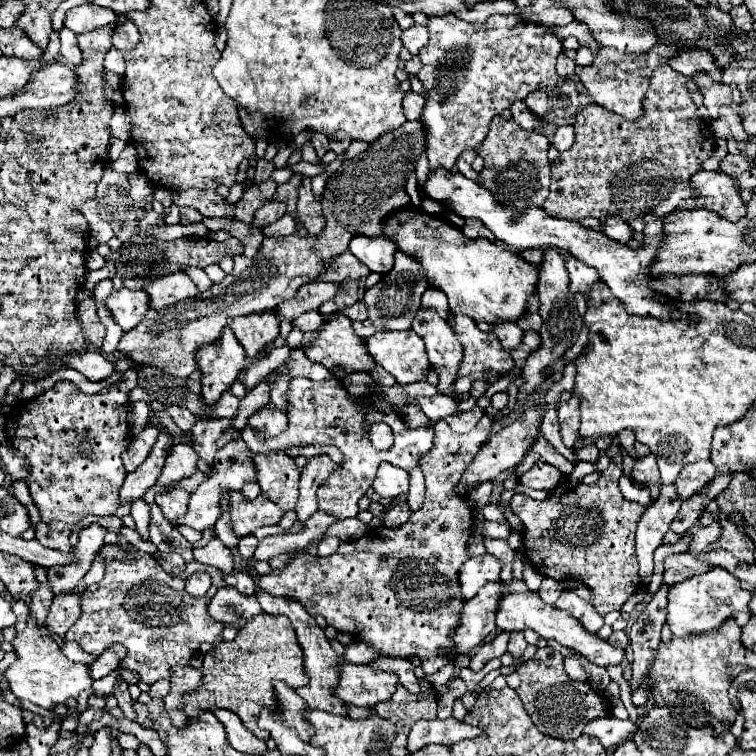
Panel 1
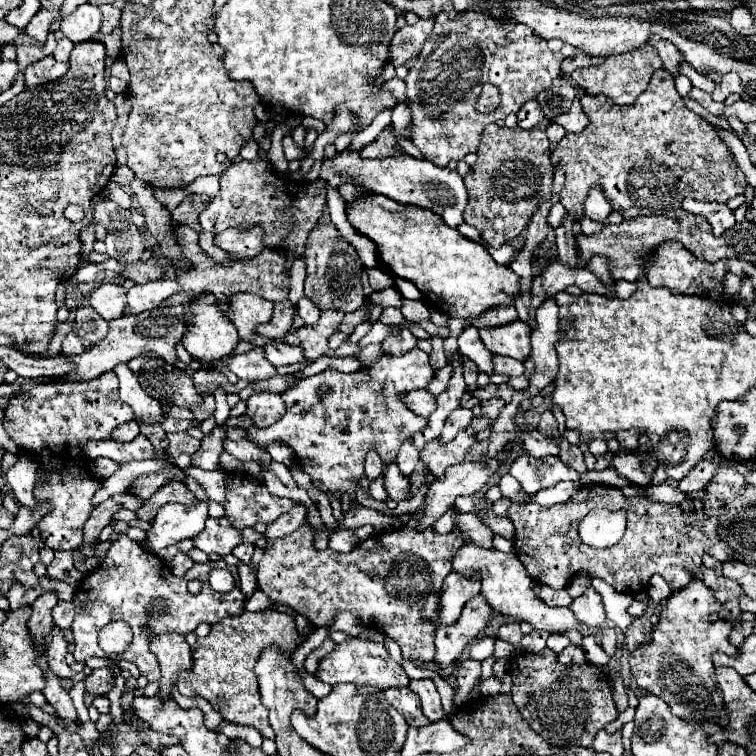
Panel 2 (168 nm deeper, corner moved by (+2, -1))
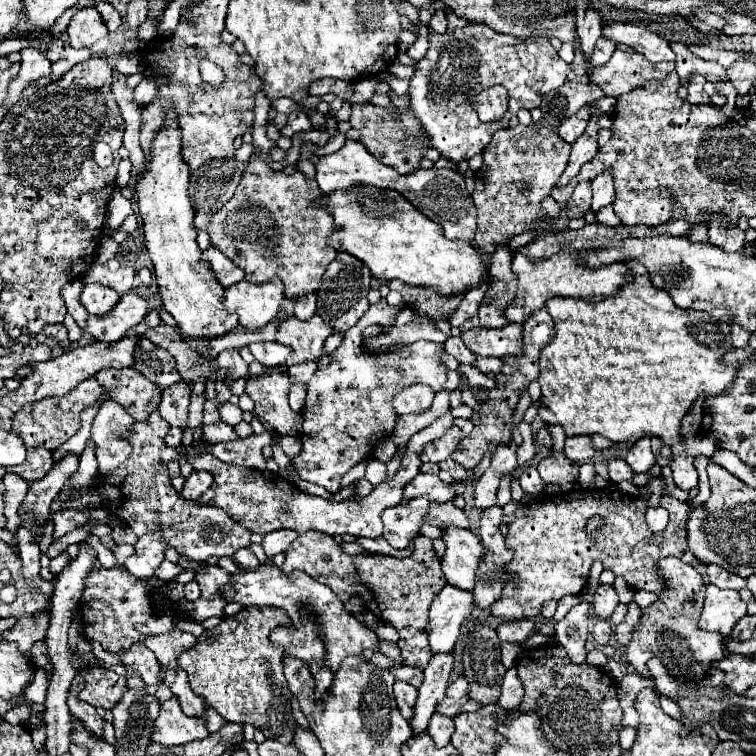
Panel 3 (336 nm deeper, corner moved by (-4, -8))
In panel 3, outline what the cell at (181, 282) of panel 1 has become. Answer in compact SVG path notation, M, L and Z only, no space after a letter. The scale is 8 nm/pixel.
M126 294L118 302L118 308L106 316L90 316L86 330L96 340L120 340L132 326L136 326L148 312L148 302L142 296Z

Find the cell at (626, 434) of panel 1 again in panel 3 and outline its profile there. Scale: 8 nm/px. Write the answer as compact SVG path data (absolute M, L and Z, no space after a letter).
M650 438L638 440L638 442L628 450L626 462L630 464L630 468L632 468L634 472L648 472L648 470L656 464L656 460L654 460L654 456L652 456L652 452L650 452Z

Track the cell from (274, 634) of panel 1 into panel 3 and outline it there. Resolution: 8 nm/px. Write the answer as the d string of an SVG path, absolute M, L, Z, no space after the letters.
M244 608L236 616L222 620L216 628L204 630L204 634L198 638L198 644L180 656L180 666L188 672L192 692L202 696L206 700L206 706L214 708L224 720L240 724L248 722L254 728L262 730L266 738L290 744L292 730L296 724L290 710L292 693L287 688L283 673L283 651L278 645L269 641L270 632L278 626L290 626L290 618L284 612L278 612L278 608Z

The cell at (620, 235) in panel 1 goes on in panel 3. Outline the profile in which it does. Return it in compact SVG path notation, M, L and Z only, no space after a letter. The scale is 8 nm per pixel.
M602 172L592 180L592 210L600 212L604 206L614 202L614 186L612 186L612 176L610 172Z

